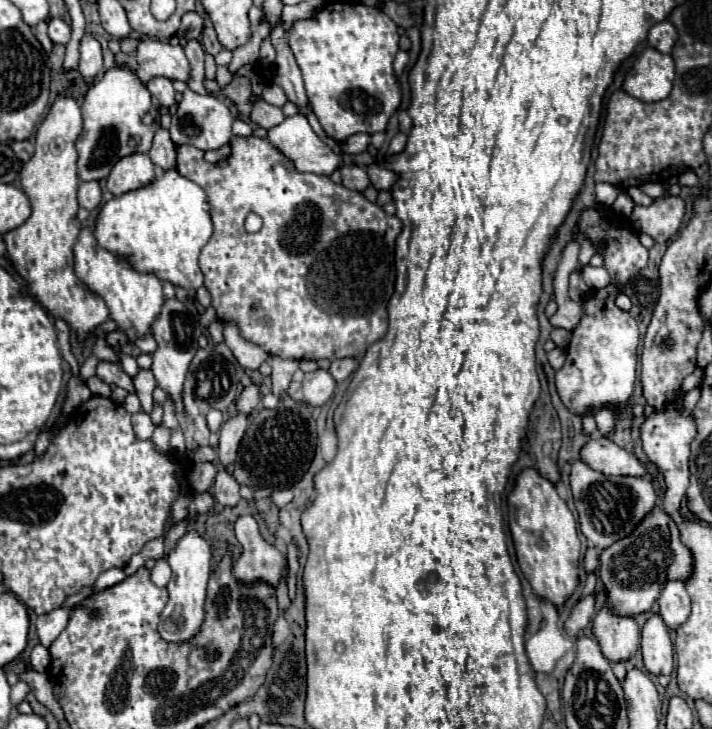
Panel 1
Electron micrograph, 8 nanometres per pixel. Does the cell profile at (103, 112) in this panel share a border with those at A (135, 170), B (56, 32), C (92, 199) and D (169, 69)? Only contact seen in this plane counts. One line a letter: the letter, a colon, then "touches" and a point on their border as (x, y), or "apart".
A: touches (124, 157)
B: apart
C: touches (89, 180)
D: touches (140, 77)

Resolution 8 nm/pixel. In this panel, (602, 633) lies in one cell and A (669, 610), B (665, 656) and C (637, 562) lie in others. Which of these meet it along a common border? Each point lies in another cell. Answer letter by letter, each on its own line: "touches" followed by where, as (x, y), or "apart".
A: apart
B: touches (640, 640)
C: touches (615, 611)

